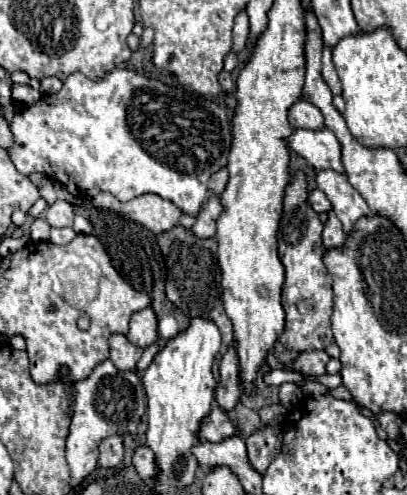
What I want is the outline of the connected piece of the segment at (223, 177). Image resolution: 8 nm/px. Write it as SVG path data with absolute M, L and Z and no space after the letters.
M219 169L215 175L211 175L209 179L209 189L215 193L215 195L221 195L225 191L225 185L227 185L227 179L229 179L229 173L227 169Z

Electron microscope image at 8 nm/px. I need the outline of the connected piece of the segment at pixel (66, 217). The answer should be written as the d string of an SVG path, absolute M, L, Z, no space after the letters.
M55 201L47 207L47 223L51 227L71 227L73 215L73 205L67 201Z

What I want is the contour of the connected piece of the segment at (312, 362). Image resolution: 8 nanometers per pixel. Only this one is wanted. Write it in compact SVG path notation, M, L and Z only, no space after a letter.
M305 351L293 361L293 369L305 375L323 375L329 359L331 357L325 351Z

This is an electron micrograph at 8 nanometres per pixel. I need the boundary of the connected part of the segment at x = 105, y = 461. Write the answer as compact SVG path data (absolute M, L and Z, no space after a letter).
M109 435L99 443L99 467L117 467L123 461L125 449L123 449L123 437L121 435Z

